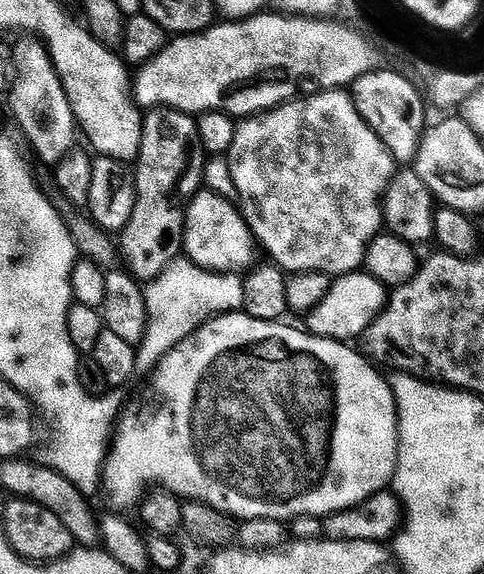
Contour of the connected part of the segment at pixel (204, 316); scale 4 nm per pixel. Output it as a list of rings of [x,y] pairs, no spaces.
[[[182,260],[172,265],[162,273],[158,281],[151,283],[145,291],[146,295],[146,334],[142,337],[141,346],[137,347],[138,365],[157,367],[167,355],[173,353],[178,345],[194,334],[205,322],[220,314],[233,314],[242,310],[244,288],[242,278],[234,272],[211,272],[202,269],[195,262]]]

